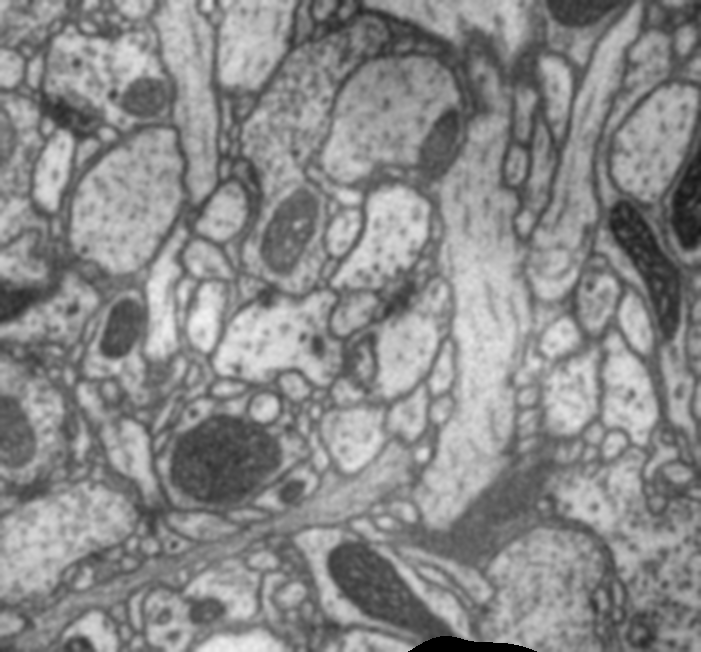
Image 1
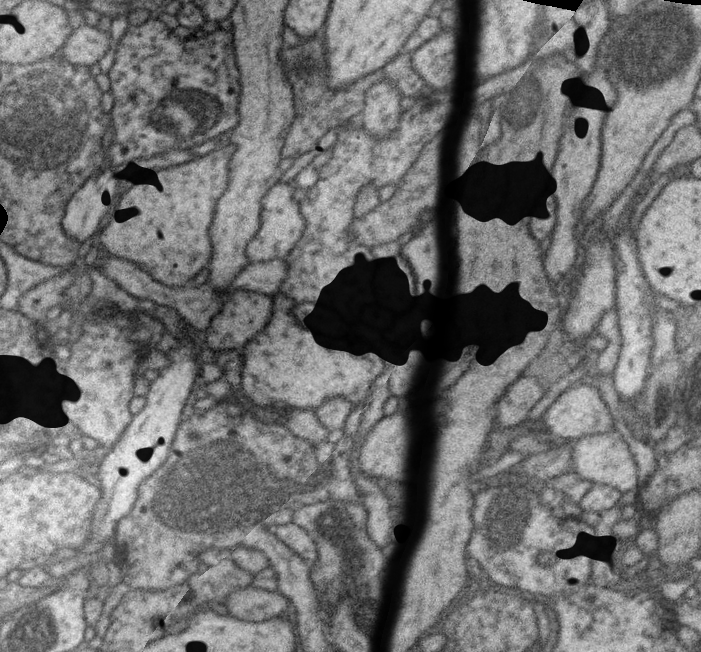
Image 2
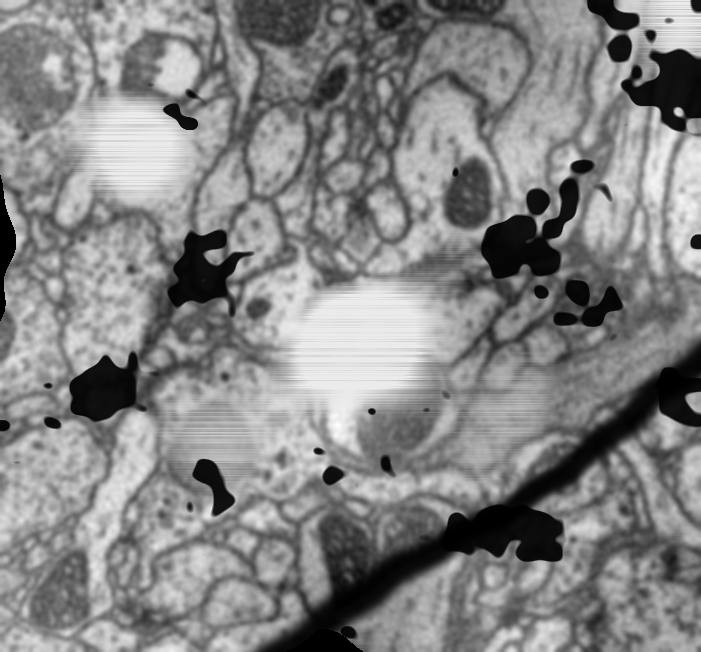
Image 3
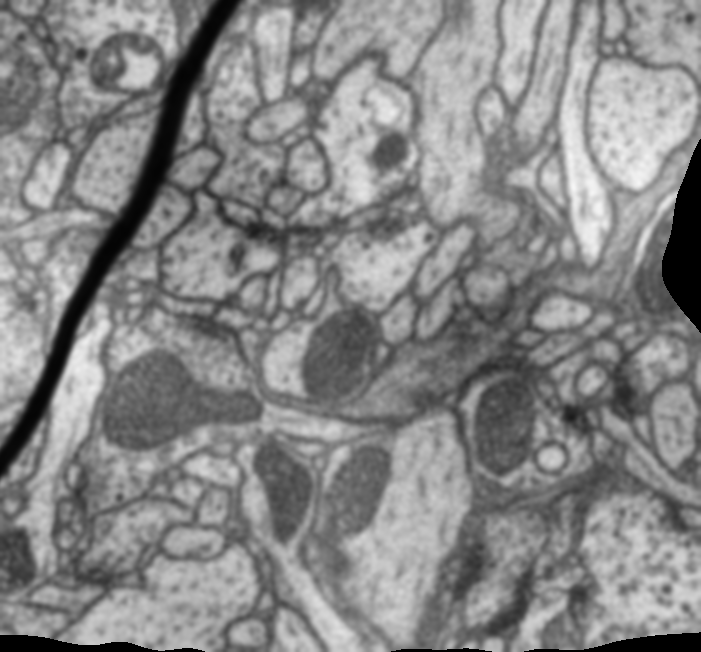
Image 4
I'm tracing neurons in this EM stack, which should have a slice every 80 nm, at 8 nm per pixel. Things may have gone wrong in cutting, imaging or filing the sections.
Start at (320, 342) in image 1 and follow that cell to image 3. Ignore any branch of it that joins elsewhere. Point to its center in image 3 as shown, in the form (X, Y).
(288, 304)

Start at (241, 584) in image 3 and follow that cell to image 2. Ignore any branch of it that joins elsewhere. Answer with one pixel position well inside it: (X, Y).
(253, 605)

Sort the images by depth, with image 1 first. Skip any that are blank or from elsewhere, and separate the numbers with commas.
1, 2, 4, 3

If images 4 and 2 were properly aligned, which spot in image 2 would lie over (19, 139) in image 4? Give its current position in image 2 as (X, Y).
(61, 179)

